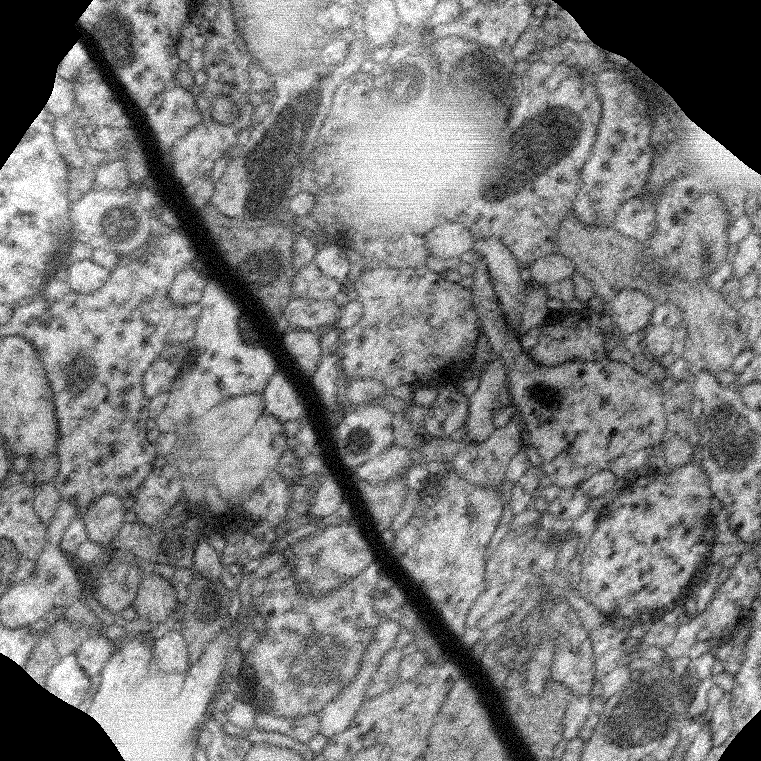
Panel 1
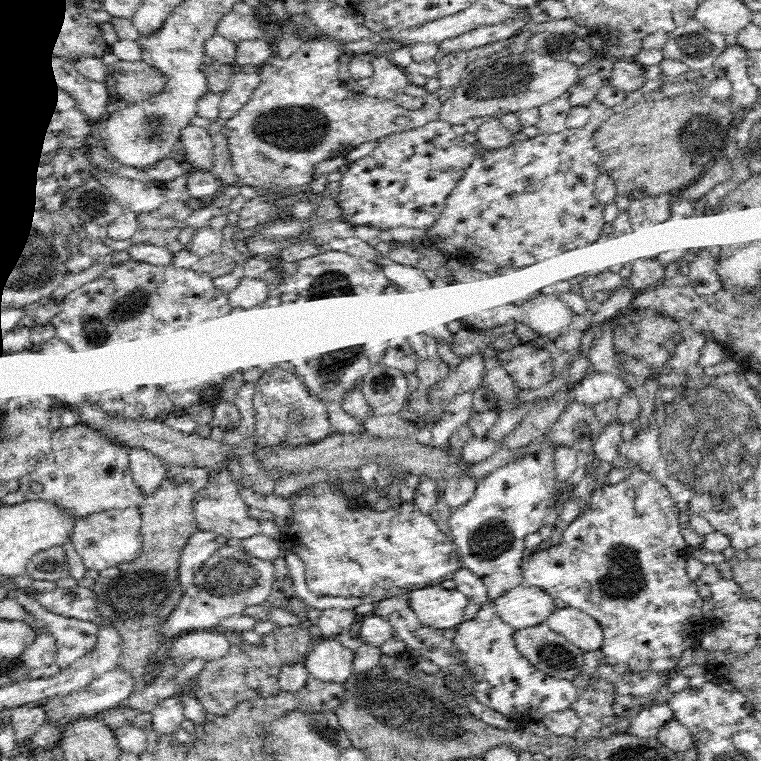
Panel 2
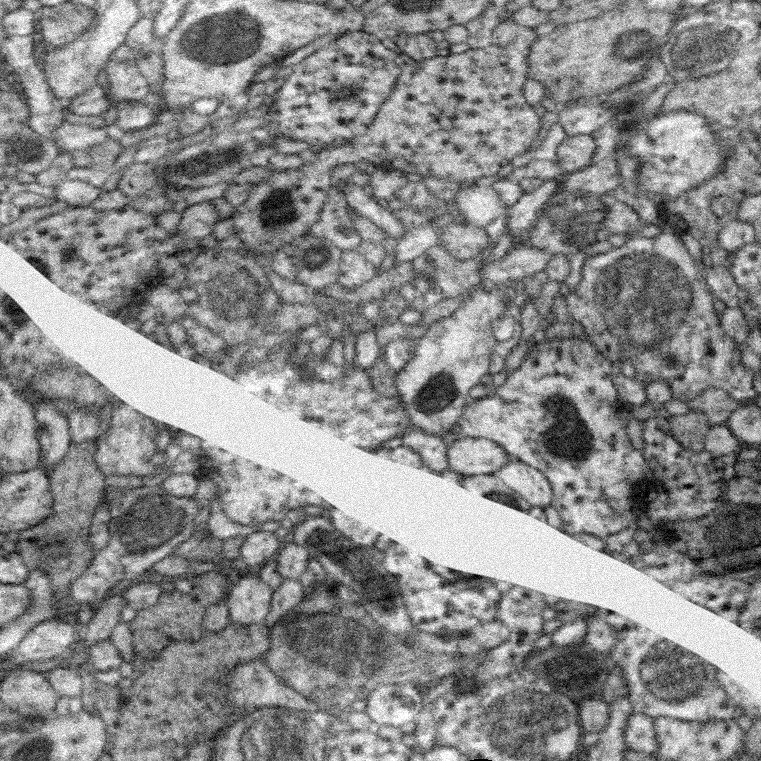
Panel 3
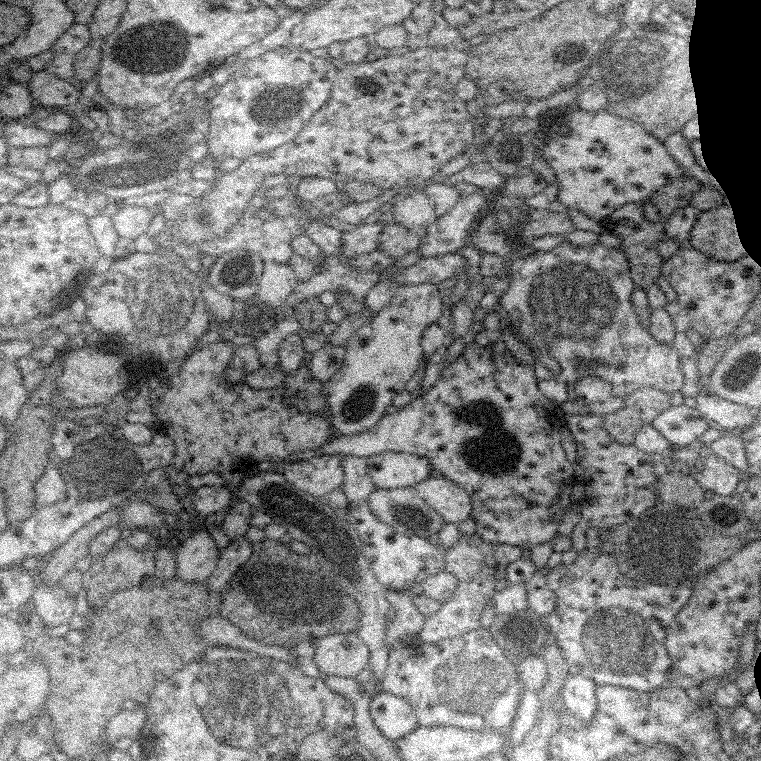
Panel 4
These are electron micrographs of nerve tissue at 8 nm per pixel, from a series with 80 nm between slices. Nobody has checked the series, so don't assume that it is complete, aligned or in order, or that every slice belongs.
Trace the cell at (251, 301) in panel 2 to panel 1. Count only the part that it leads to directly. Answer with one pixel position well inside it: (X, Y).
(630, 309)

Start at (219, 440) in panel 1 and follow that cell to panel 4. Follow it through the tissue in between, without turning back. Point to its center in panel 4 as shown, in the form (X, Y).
(403, 509)

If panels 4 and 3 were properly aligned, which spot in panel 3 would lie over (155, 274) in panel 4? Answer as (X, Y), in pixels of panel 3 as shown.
(232, 266)

